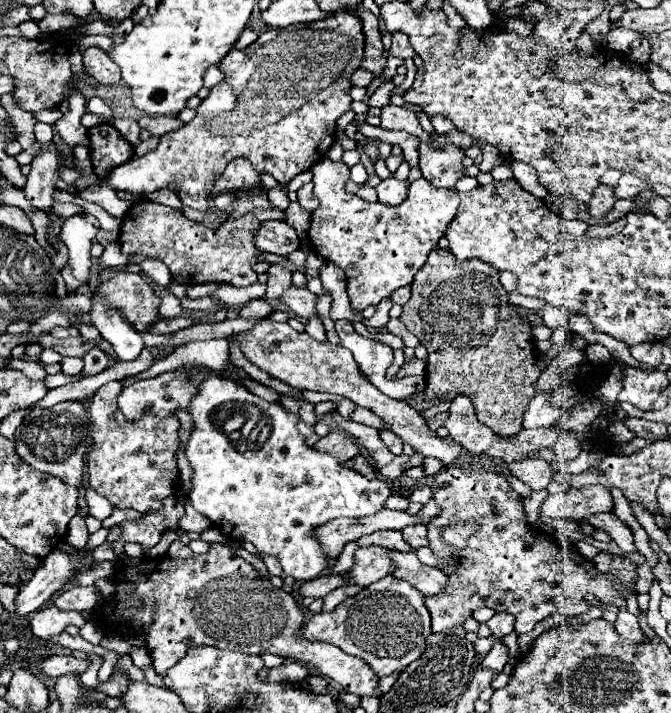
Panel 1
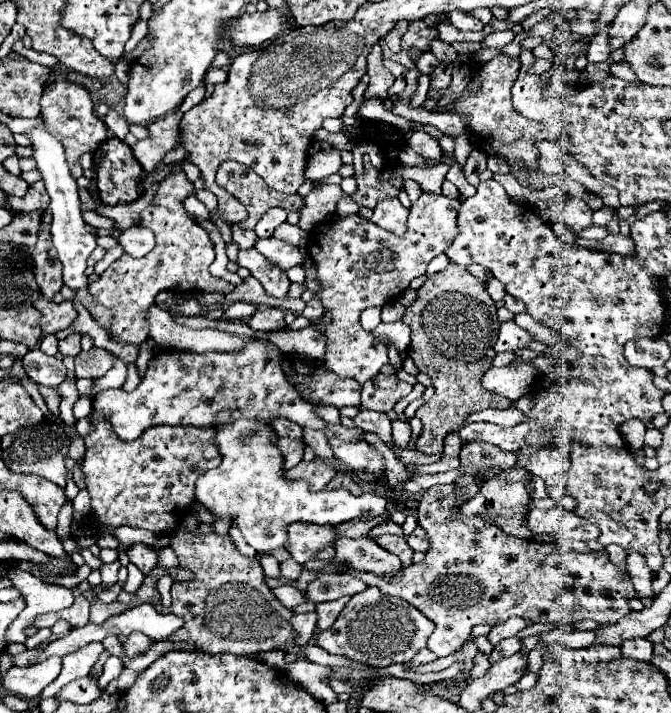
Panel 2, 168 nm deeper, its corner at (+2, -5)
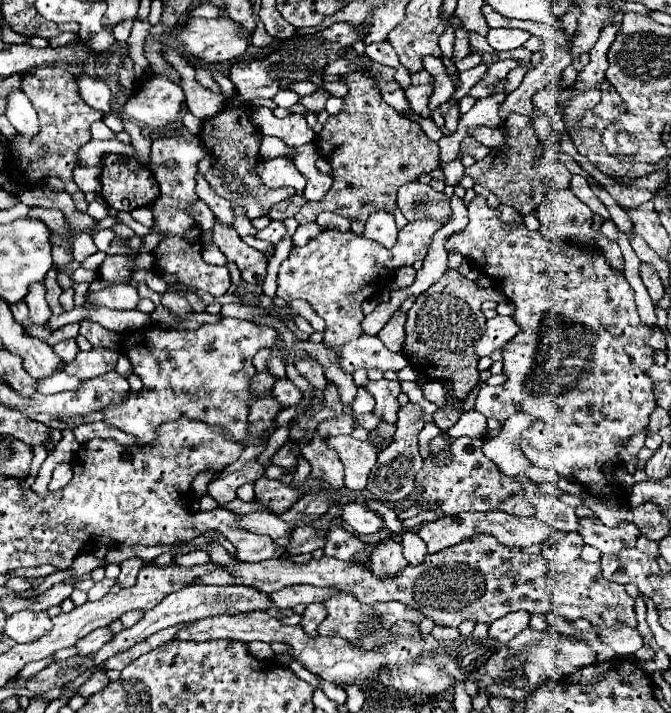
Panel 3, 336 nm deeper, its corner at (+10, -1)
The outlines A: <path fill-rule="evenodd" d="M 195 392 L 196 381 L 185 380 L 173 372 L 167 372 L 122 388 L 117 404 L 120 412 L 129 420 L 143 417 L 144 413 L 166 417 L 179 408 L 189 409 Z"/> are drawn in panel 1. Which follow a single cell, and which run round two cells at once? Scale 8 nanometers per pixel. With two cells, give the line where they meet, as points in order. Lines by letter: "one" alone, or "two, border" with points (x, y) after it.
A: one

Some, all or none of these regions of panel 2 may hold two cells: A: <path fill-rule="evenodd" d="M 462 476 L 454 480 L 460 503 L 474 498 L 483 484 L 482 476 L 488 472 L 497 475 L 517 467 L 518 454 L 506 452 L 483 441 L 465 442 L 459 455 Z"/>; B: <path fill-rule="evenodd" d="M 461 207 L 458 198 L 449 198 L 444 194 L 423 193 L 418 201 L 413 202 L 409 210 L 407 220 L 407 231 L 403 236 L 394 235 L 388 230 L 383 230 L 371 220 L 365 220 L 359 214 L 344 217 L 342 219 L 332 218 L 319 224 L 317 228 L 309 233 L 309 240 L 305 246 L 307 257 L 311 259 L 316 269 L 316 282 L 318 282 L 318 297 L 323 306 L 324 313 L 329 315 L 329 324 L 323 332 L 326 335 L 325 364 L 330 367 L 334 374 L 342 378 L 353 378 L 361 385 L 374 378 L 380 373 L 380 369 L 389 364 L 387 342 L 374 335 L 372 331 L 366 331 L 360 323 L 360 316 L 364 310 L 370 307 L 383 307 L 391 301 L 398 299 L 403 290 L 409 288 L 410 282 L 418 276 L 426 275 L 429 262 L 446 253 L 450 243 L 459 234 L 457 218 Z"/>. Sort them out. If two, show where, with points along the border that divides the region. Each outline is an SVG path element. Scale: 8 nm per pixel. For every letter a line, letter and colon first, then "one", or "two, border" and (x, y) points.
A: one
B: one

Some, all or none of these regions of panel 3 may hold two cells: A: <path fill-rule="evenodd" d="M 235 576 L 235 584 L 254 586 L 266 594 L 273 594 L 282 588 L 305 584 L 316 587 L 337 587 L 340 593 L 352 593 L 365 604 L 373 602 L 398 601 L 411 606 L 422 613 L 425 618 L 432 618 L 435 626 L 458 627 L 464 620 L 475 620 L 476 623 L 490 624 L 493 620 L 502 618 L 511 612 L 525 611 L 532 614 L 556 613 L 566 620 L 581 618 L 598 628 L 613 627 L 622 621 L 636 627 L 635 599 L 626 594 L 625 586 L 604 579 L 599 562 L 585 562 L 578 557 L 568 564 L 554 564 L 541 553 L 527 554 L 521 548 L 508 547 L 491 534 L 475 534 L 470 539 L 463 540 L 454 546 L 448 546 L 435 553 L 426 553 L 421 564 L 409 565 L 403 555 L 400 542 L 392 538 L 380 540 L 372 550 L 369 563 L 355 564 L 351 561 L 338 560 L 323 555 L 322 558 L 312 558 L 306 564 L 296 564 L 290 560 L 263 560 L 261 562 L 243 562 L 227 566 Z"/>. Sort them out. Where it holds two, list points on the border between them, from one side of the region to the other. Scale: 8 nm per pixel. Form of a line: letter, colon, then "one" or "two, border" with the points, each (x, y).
A: two, border (370, 563), (371, 571), (379, 577), (391, 575), (406, 564), (408, 565)

